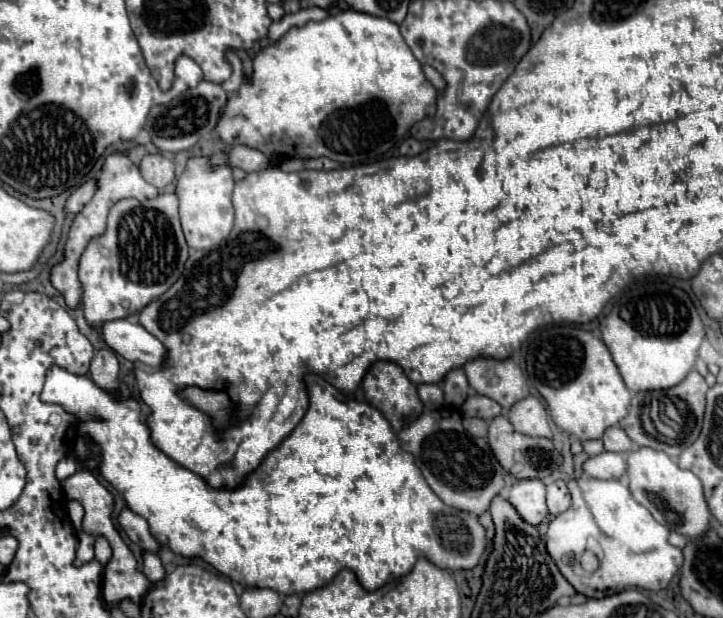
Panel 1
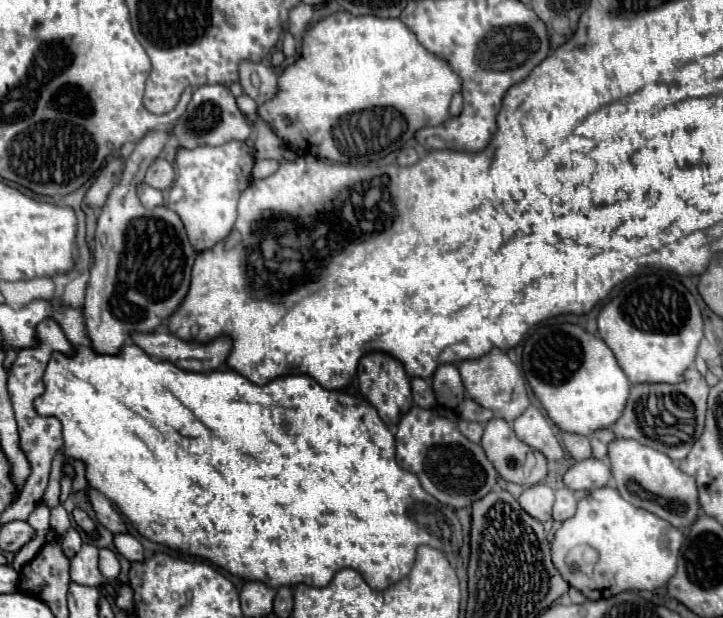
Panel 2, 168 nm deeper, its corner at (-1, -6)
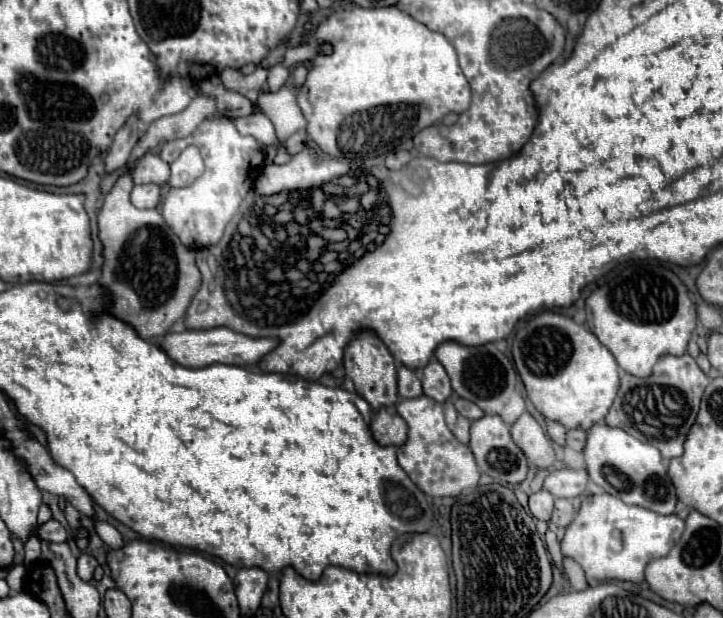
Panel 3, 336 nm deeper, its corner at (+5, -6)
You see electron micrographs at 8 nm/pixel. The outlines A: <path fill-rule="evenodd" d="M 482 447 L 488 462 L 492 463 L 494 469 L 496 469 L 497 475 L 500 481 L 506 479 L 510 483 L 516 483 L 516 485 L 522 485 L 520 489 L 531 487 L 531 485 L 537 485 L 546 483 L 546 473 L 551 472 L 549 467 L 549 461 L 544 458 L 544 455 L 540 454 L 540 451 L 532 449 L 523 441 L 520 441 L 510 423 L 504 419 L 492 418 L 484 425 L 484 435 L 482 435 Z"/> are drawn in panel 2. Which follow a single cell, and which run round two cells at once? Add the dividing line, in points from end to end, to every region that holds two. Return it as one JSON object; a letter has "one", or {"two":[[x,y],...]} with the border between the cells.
{"A":"one"}

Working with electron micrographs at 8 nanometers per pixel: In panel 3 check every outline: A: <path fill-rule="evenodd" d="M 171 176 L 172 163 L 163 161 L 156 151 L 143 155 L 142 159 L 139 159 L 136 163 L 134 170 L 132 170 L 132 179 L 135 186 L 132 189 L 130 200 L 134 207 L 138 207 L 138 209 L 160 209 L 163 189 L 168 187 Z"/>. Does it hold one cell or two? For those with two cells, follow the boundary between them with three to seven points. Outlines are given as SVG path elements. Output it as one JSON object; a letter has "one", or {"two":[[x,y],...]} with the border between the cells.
{"A":{"two":[[135,184],[153,183],[162,189]]}}

